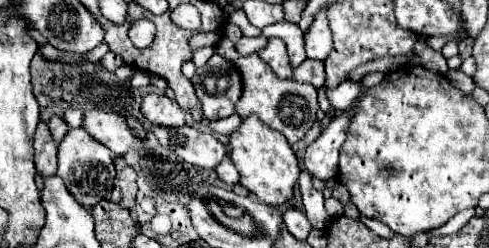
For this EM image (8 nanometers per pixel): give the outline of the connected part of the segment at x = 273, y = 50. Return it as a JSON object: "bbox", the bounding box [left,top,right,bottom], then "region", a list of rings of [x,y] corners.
{"bbox":[258,39,294,79],"region":[[[270,39],[268,47],[262,49],[258,53],[258,57],[268,63],[272,67],[272,71],[280,77],[280,79],[292,79],[294,75],[294,69],[290,65],[290,57],[288,57],[288,51],[286,51],[286,45],[282,39]]]}

